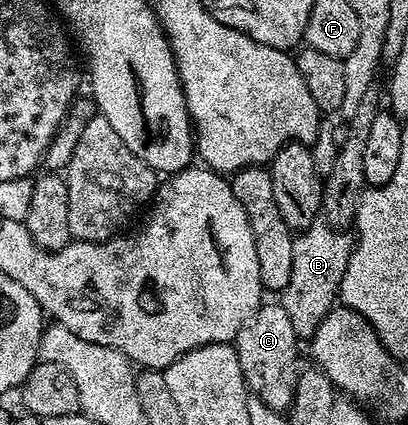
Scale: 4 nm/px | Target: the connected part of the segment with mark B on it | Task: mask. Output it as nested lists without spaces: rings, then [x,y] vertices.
[[[314,223],[293,238],[291,279],[280,292],[279,303],[289,315],[298,338],[312,338],[323,317],[335,305],[340,283],[354,248],[352,238],[345,235],[348,234],[329,228],[324,223]]]

